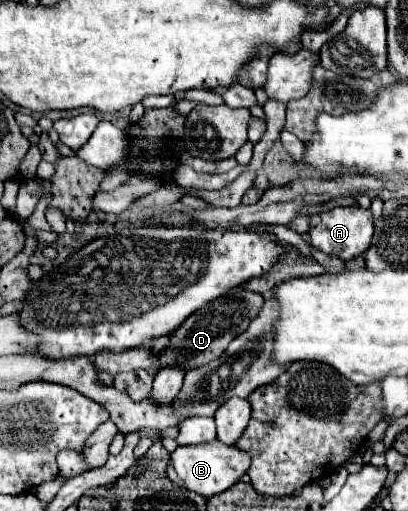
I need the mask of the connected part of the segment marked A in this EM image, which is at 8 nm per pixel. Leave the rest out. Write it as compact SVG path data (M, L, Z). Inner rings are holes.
M335 207L331 211L323 211L317 215L311 215L309 219L309 239L311 245L335 255L343 261L353 259L357 255L363 255L371 243L371 235L373 235L373 215L371 209L363 209L363 207Z

